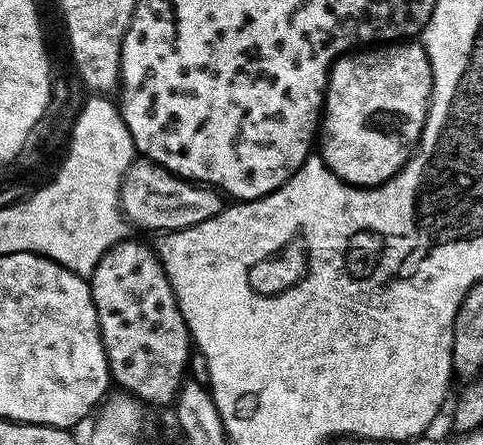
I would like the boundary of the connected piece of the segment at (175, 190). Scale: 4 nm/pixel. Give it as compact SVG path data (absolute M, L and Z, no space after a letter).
M139 156L122 174L122 186L118 203L123 217L131 226L147 229L153 235L172 233L175 229L187 229L212 219L224 208L224 197L219 190L178 177L172 171L160 167L155 161Z

